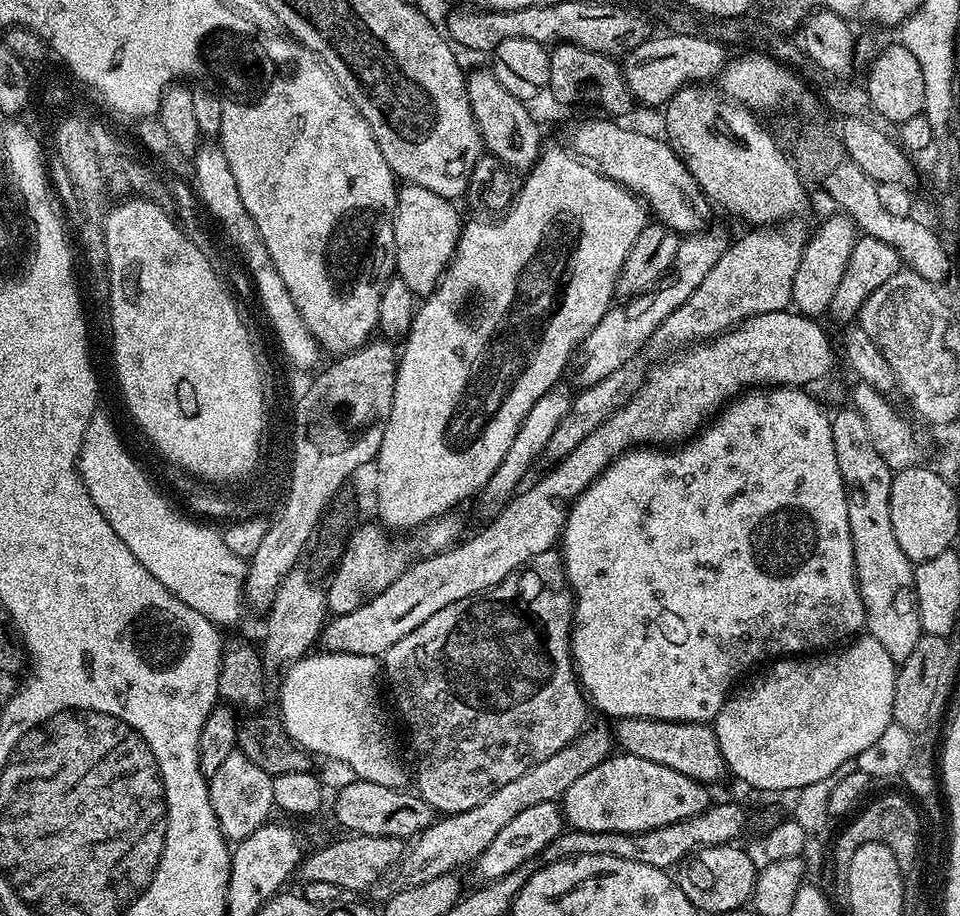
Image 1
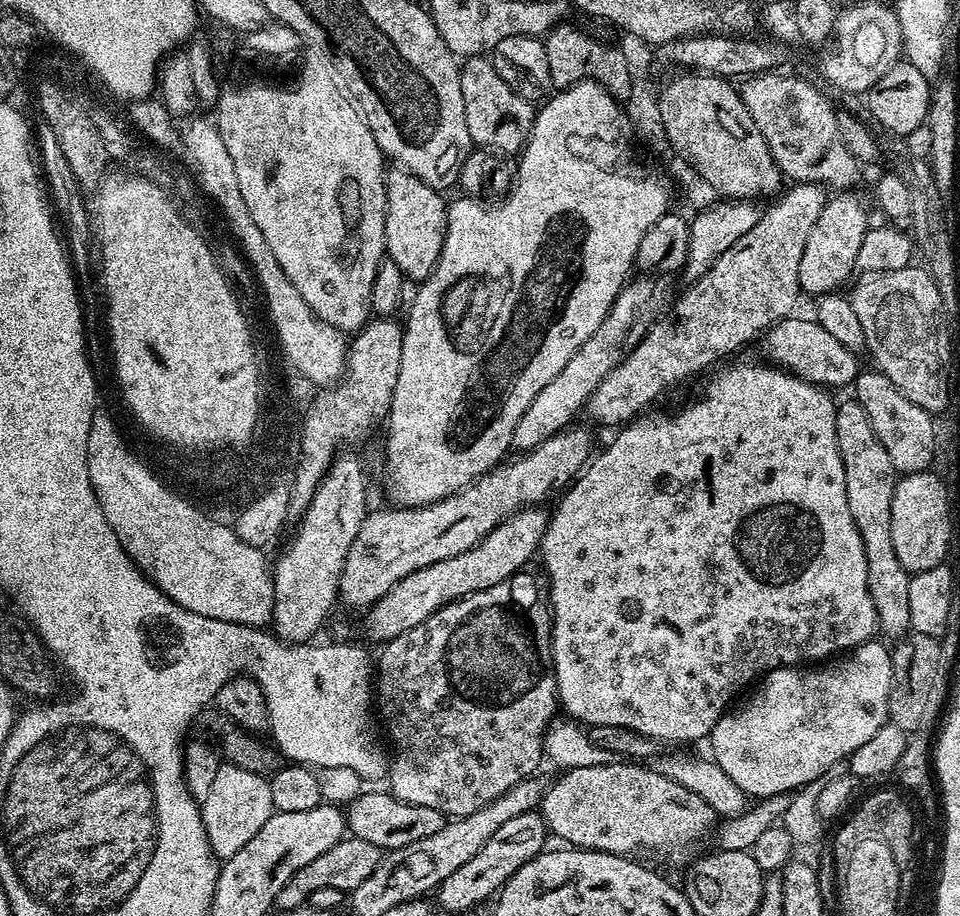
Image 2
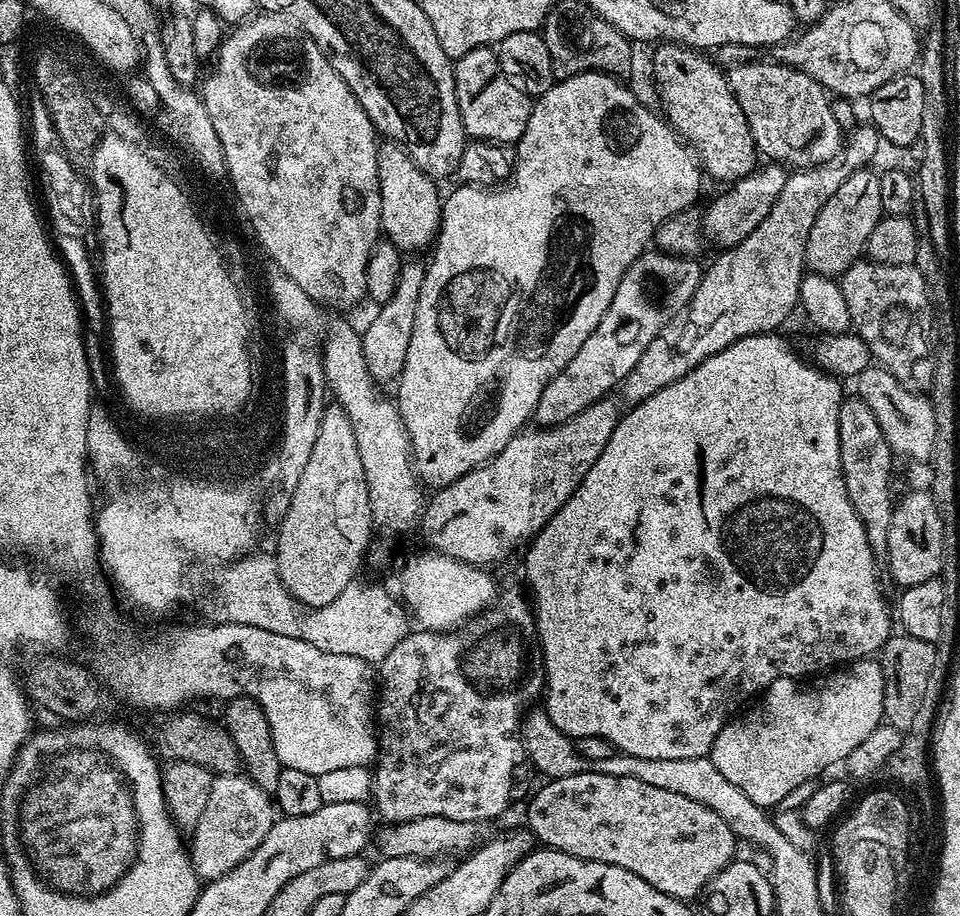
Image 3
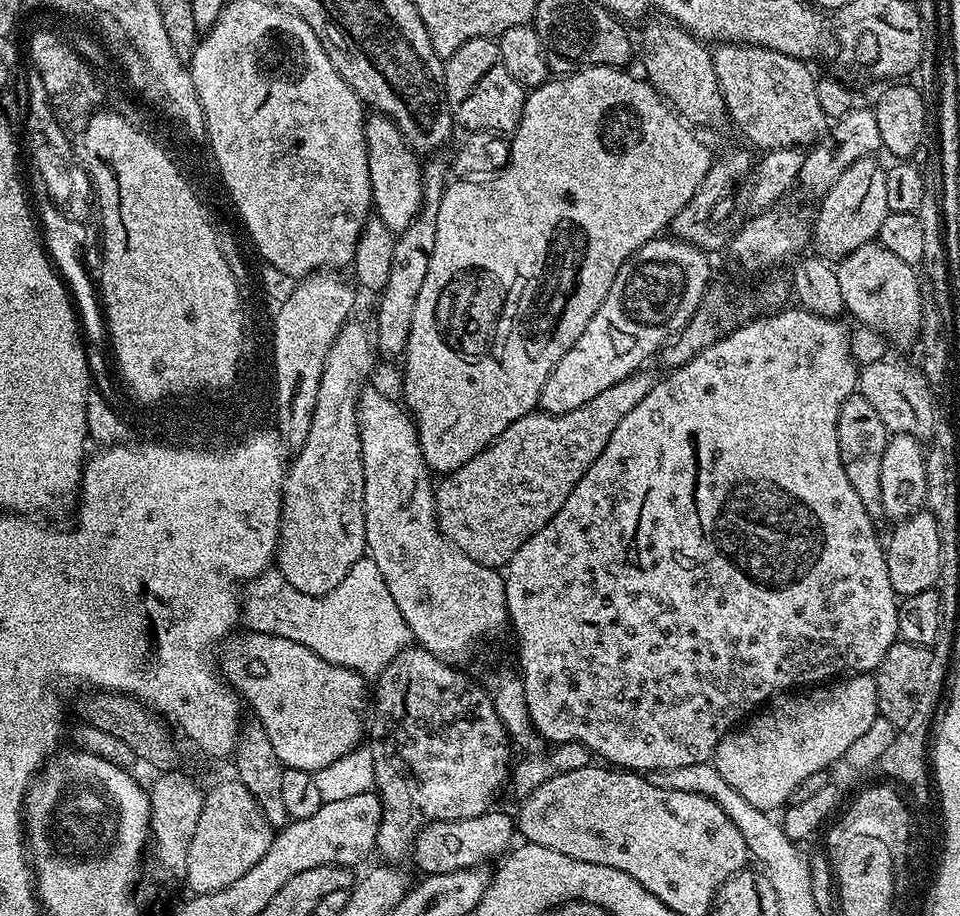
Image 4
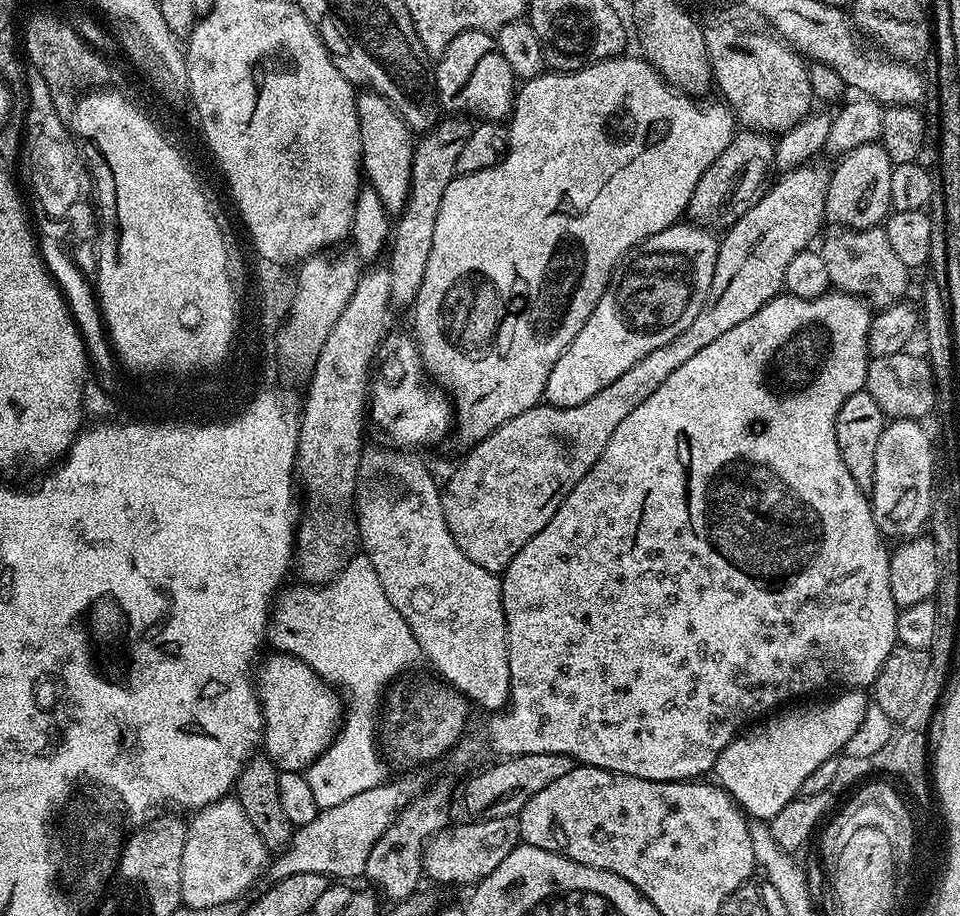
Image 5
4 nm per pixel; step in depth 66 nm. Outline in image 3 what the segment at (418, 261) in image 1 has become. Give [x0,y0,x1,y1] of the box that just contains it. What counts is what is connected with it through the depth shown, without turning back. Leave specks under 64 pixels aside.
[377,142,442,254]

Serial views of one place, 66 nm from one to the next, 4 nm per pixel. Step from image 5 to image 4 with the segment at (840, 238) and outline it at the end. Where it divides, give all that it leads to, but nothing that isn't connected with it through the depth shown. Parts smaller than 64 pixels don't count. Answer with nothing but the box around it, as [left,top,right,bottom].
[835,242,924,336]

